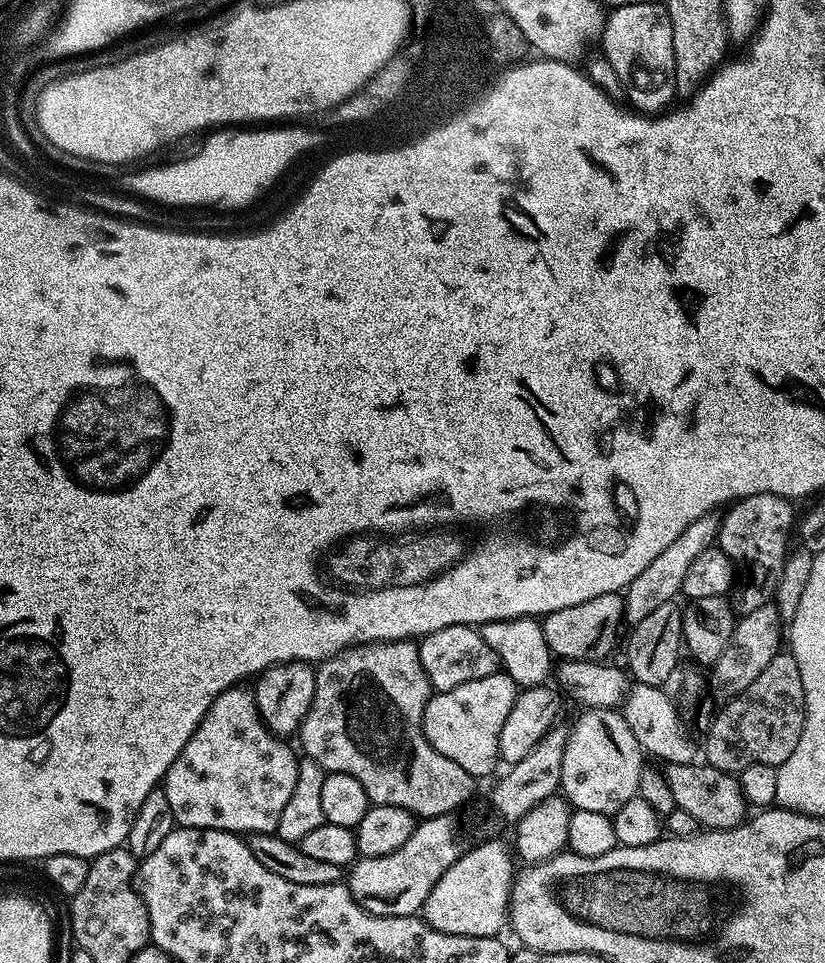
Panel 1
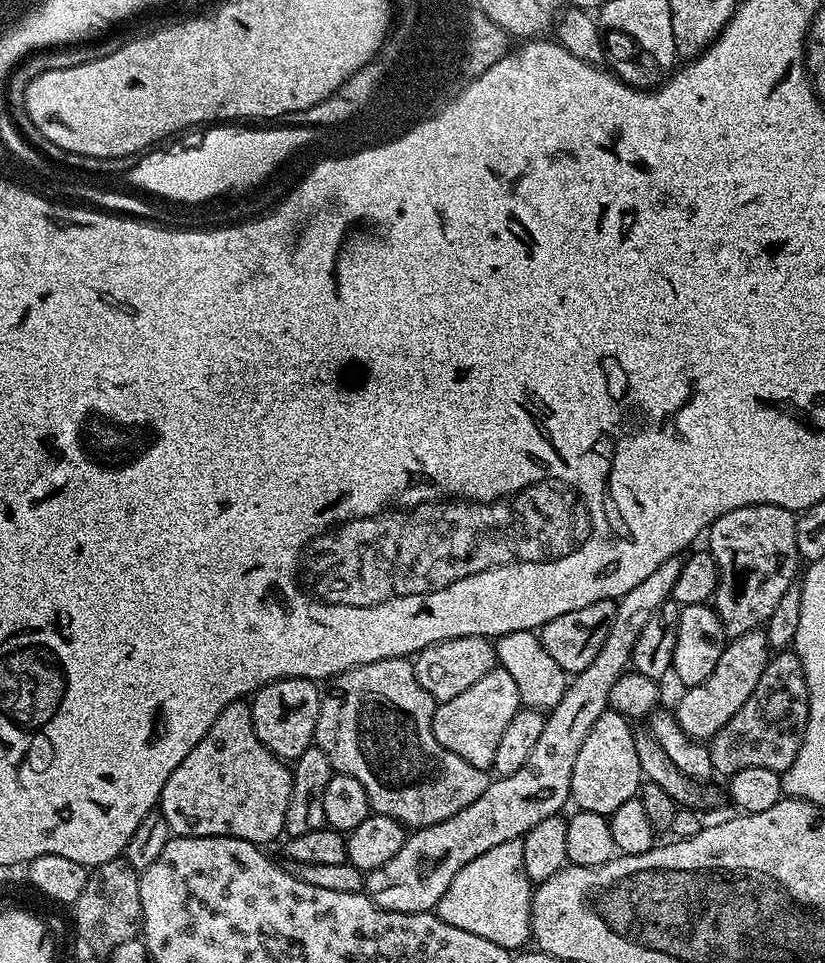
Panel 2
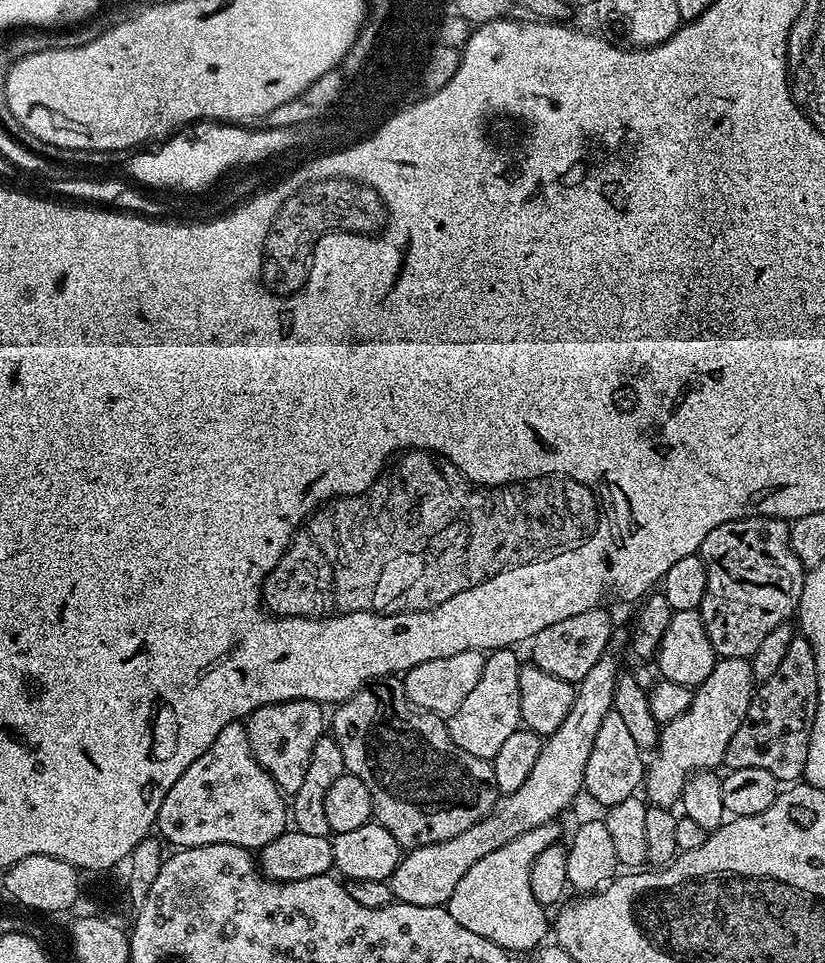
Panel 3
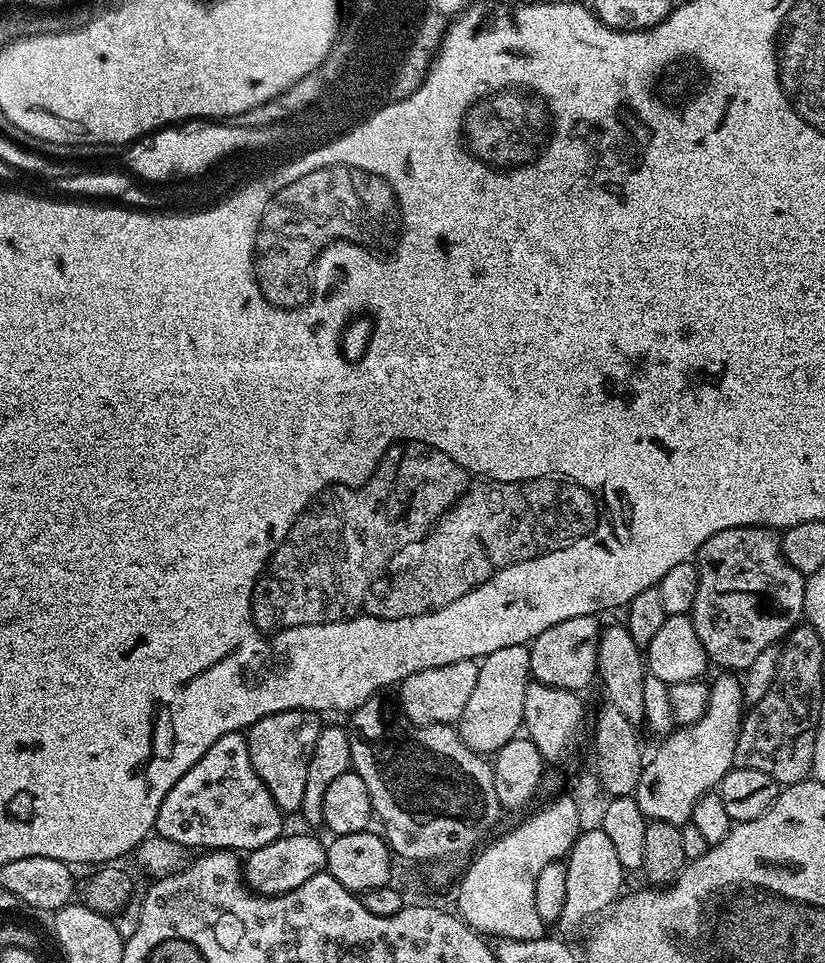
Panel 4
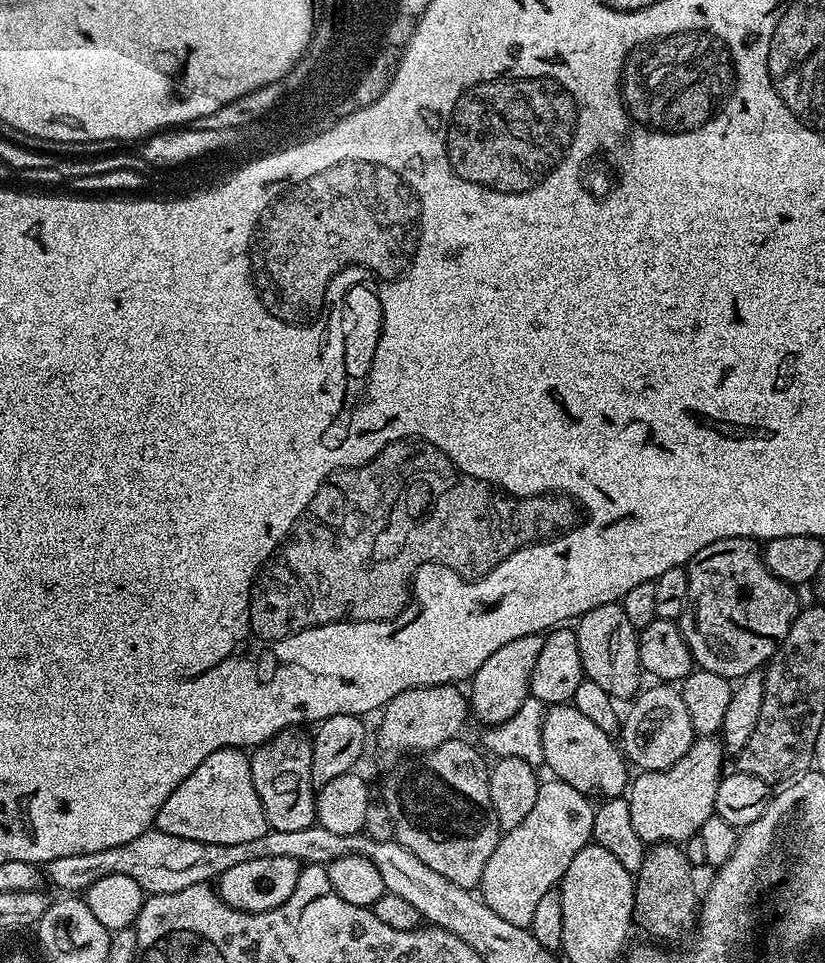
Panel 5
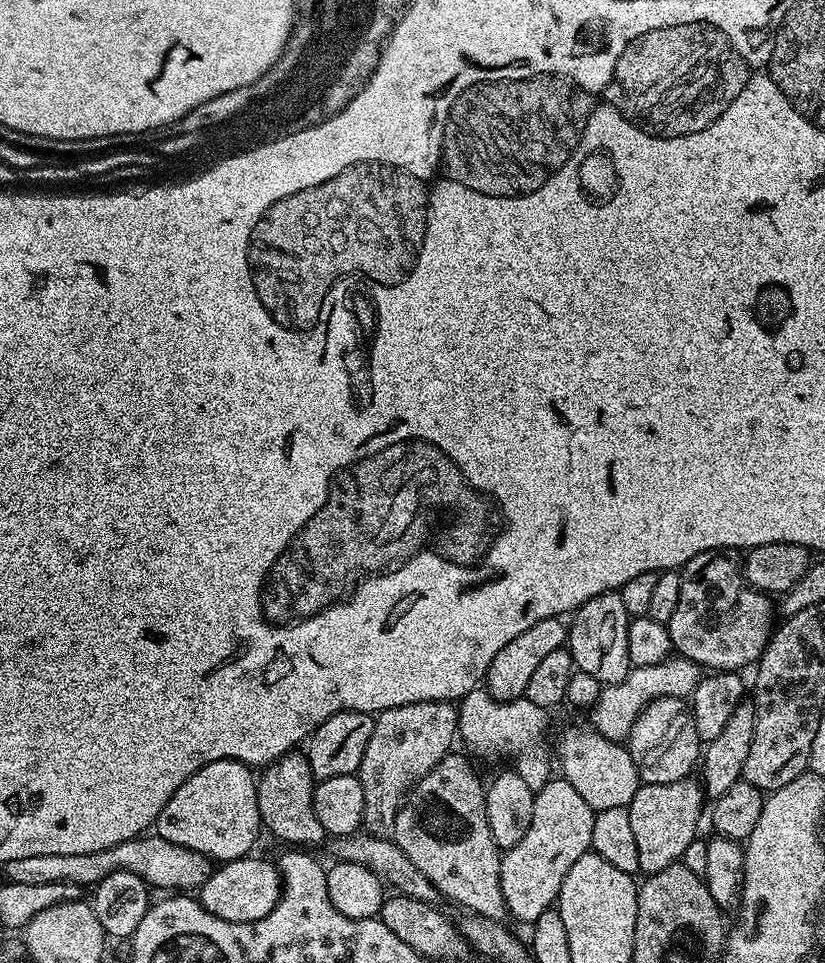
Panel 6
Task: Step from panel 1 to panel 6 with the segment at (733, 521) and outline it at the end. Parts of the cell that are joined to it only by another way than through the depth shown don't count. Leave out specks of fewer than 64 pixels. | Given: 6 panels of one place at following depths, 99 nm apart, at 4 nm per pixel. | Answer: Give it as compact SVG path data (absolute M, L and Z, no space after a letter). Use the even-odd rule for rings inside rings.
M724 550L700 552L679 569L678 607L674 609L674 614L670 614L666 627L672 639L673 649L683 659L694 661L704 670L734 672L744 670L747 664L755 665L774 631L773 597L767 592L760 592L757 588L753 588L744 578L741 561L735 560L732 556L735 555Z

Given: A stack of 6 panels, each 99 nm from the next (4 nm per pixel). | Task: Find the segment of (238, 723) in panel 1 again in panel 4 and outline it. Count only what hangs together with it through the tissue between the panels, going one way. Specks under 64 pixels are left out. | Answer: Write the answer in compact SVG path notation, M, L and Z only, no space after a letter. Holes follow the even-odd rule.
M231 732L218 738L218 742L214 742L214 746L210 746L210 750L206 750L206 754L202 754L202 758L198 758L198 762L182 774L182 778L178 778L158 810L154 832L162 838L170 838L170 842L178 842L186 850L202 848L200 850L231 850L247 854L280 837L285 831L284 820L285 813L280 811L274 798L270 798L270 790L266 790L262 778L258 778L250 762L247 735Z

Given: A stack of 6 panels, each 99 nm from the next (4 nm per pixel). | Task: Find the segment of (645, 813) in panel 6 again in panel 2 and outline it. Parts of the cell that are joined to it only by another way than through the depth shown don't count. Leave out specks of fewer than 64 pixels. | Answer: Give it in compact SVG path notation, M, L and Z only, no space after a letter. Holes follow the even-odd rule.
M757 630L741 636L731 637L722 650L722 658L718 658L718 666L706 678L706 682L696 684L693 688L681 691L680 701L674 707L676 721L686 730L691 740L711 741L713 736L742 710L746 698L754 694L758 686L758 678L762 678L762 670L766 670L770 659L767 631Z

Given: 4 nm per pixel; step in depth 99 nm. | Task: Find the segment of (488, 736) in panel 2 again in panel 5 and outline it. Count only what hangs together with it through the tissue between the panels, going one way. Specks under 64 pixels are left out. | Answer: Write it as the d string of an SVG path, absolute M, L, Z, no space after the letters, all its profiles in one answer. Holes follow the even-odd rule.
M527 636L526 638L514 638L514 642L506 642L482 662L482 666L473 674L470 681L470 712L477 716L484 726L491 726L506 722L514 717L514 712L528 697L530 693L530 674L534 670L534 662L538 662L538 654L542 650L544 636Z

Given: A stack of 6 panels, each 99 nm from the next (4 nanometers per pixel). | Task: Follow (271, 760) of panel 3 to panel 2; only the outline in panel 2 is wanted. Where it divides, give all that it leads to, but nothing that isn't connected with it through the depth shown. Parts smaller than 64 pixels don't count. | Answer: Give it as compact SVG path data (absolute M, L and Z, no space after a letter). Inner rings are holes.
M282 678L262 686L251 697L250 707L254 734L279 760L295 762L306 749L313 747L318 726L318 710L322 695L317 681L306 678Z

